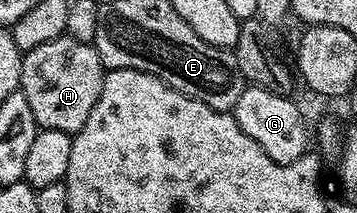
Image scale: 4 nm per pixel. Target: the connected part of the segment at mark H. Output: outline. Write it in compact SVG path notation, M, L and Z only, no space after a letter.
M64 33L24 54L19 86L25 93L25 101L29 101L29 109L33 109L38 127L74 136L85 121L89 121L89 113L93 113L93 105L97 105L97 97L101 97L104 74L105 68L95 46Z

